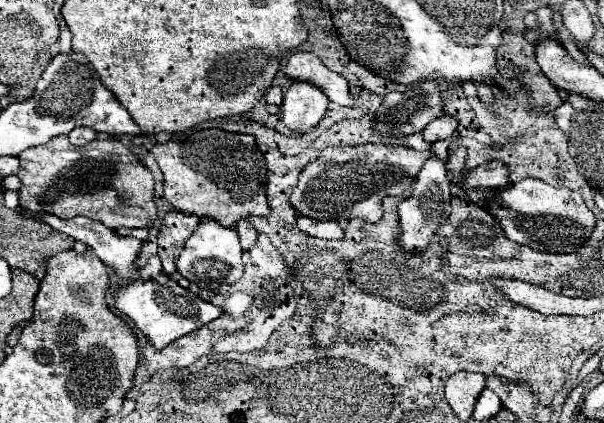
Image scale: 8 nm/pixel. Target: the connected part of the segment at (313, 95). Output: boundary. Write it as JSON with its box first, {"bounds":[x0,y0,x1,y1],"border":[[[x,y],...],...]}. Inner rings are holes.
{"bounds":[281,80,327,132],"border":[[[295,80],[291,88],[285,92],[281,114],[283,122],[289,130],[307,132],[317,126],[327,112],[327,94],[309,82]]]}

